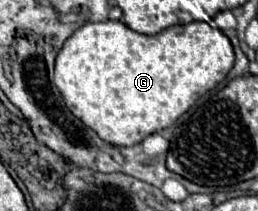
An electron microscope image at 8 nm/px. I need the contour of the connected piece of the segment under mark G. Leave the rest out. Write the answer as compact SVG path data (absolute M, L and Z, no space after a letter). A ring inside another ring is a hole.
M121 21L85 23L61 47L55 59L53 84L57 85L67 109L103 141L115 147L131 147L147 135L173 125L199 97L227 77L233 63L235 53L231 41L209 23L175 25L157 35L135 33Z

